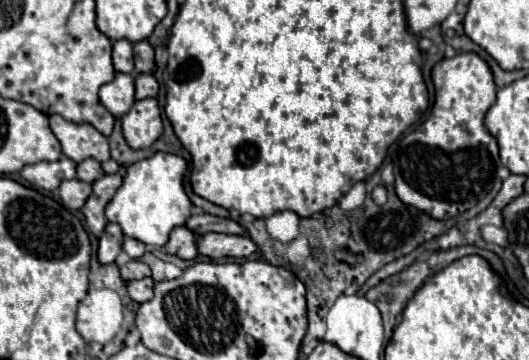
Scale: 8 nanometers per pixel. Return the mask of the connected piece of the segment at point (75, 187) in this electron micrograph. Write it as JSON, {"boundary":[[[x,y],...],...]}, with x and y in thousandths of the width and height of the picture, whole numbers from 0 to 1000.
{"boundary":[[[151,497],[117,503],[117,514],[113,514],[117,564],[129,581],[151,581],[163,564],[166,542],[174,542],[174,514],[170,508],[159,508]]]}

